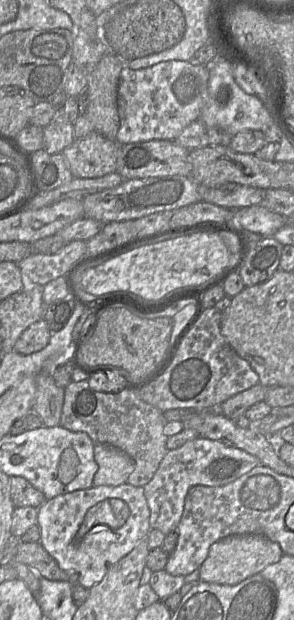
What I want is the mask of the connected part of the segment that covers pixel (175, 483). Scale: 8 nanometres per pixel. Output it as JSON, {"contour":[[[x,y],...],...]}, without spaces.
{"contour":[[[198,437],[179,448],[169,450],[151,481],[143,487],[150,510],[150,527],[165,535],[176,532],[183,514],[185,497],[191,487],[197,485],[224,486],[259,465],[261,464],[255,456],[236,447],[206,438]]]}

